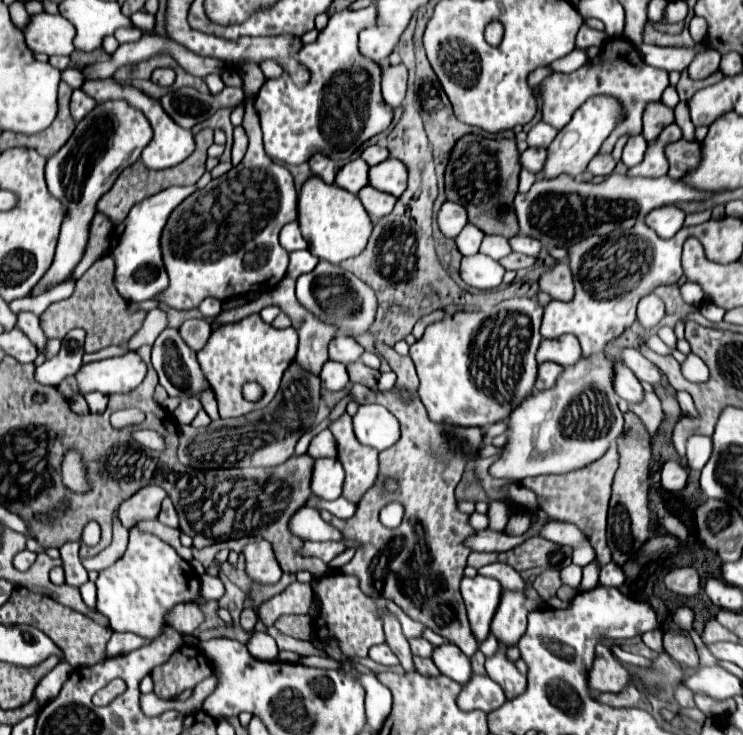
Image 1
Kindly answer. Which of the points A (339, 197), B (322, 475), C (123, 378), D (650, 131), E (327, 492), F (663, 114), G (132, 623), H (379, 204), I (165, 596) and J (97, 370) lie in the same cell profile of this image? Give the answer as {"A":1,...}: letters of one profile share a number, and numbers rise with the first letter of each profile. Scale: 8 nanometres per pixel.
{"A":1,"B":2,"C":3,"D":4,"E":2,"F":4,"G":5,"H":6,"I":5,"J":3}

